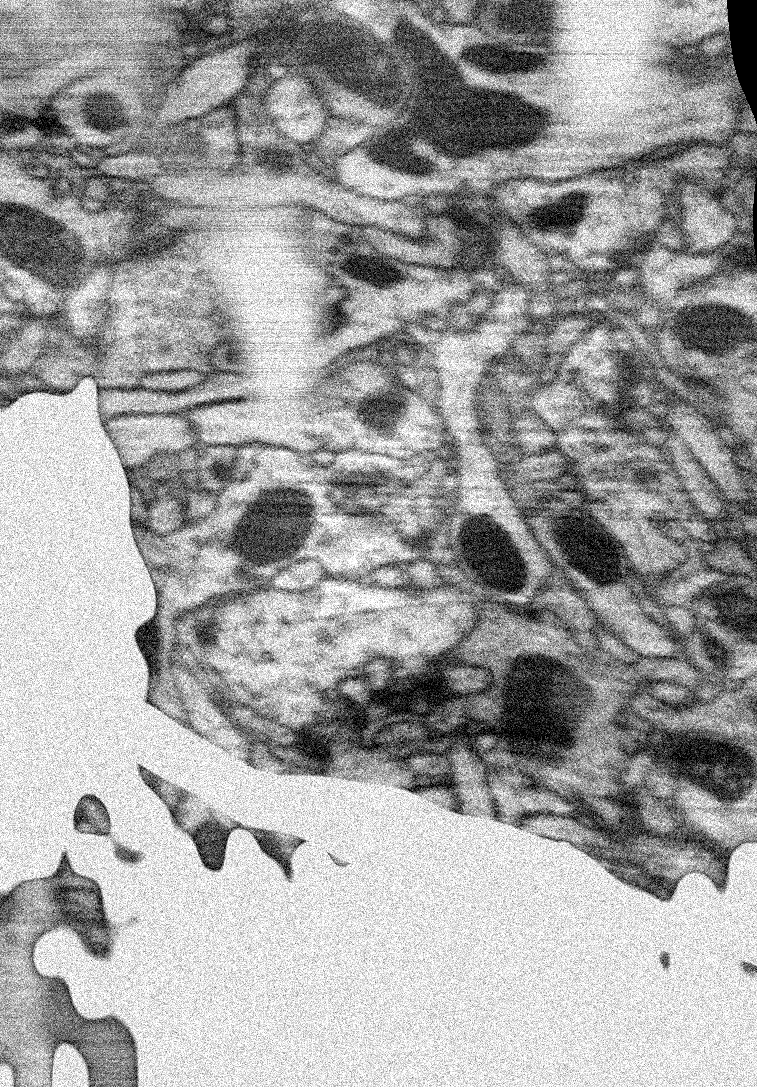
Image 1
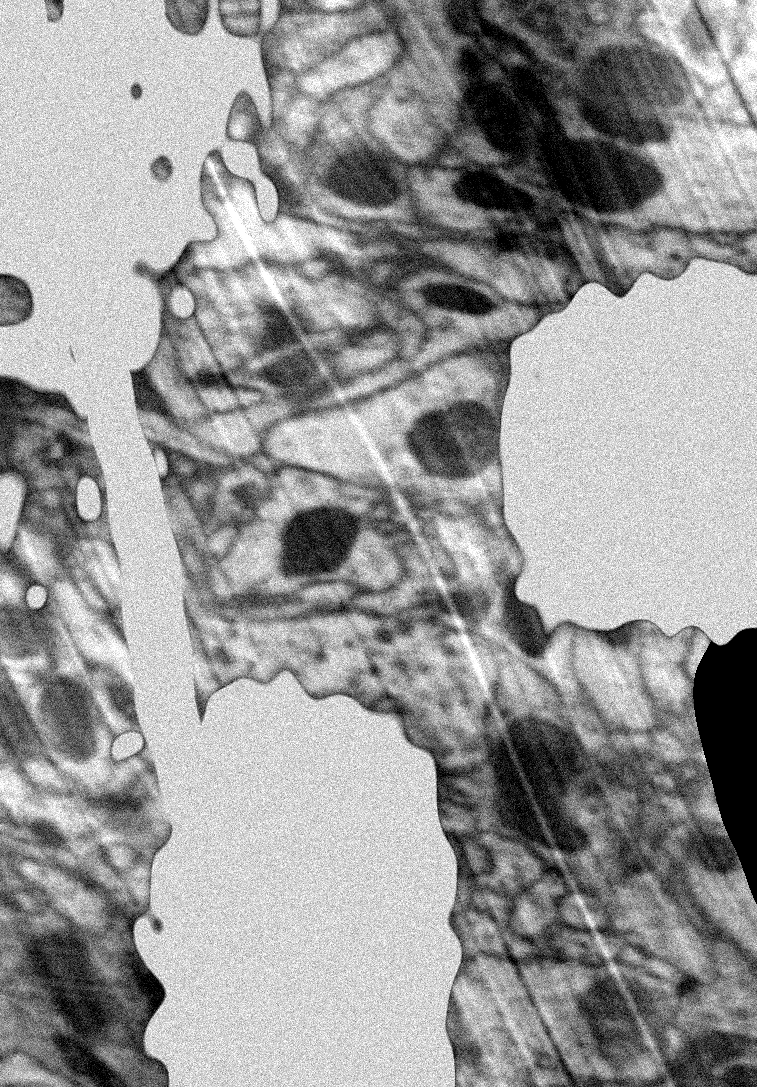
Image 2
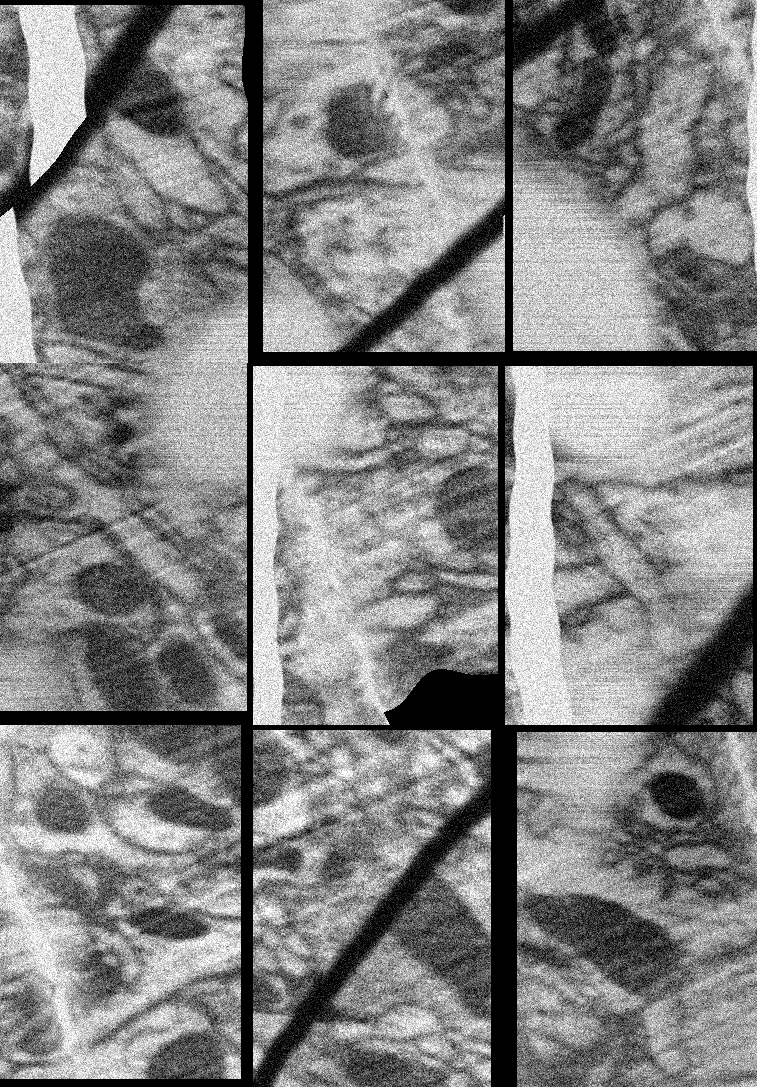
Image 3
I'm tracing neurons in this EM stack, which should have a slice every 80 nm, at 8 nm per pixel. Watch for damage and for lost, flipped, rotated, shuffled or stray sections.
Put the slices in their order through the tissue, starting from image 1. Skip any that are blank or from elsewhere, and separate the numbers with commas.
1, 3, 2

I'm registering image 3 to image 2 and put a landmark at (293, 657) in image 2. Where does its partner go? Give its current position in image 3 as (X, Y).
(372, 237)

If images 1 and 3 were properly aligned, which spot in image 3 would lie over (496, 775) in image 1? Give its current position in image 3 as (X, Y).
(55, 356)

